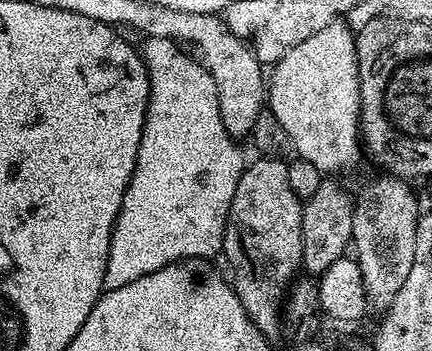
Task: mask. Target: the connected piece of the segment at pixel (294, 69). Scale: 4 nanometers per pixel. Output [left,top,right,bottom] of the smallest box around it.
[268,20,360,172]

